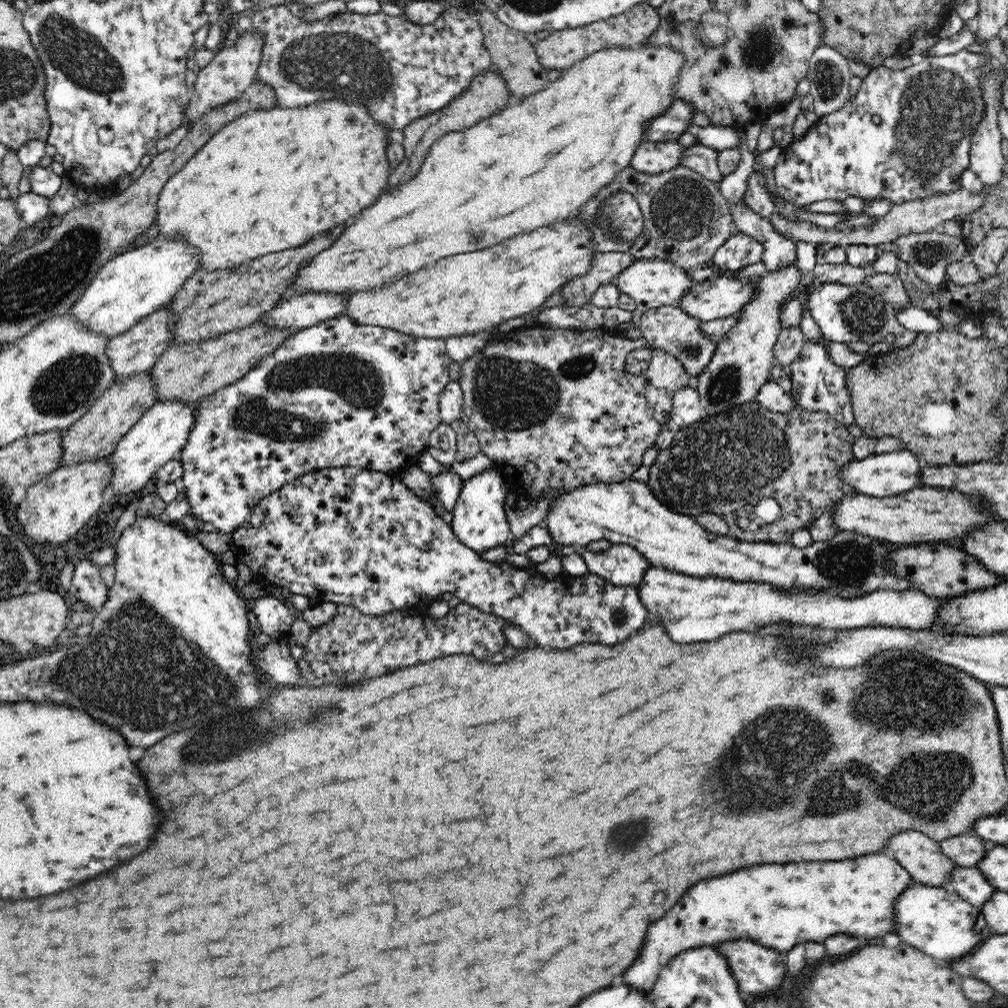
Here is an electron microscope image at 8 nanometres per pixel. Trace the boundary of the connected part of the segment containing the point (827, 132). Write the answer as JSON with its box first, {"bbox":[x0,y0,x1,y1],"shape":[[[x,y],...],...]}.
{"bbox":[773,49,985,207],"shape":[[[967,49],[959,50],[956,54],[950,56],[922,57],[918,59],[914,66],[905,70],[896,71],[883,65],[874,68],[862,79],[860,90],[854,98],[849,98],[840,110],[827,114],[815,124],[815,127],[808,131],[808,134],[800,140],[790,143],[783,149],[776,166],[773,168],[776,190],[786,200],[793,202],[797,206],[804,207],[820,200],[840,200],[844,201],[848,196],[862,196],[866,201],[872,198],[887,198],[894,205],[908,202],[908,200],[920,200],[932,196],[932,194],[954,192],[960,188],[960,185],[954,185],[954,178],[960,176],[964,168],[968,168],[970,148],[970,138],[984,114],[984,101],[982,101],[982,91],[978,85],[978,77],[985,70],[984,55],[981,53],[968,52]]]}

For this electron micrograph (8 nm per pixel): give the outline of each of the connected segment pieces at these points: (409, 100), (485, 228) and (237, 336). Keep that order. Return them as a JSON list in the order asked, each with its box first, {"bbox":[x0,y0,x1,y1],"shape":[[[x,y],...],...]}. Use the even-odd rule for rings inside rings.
[{"bbox":[251,3,497,130],"shape":[[[287,3],[267,7],[257,13],[251,18],[252,31],[256,31],[262,35],[262,50],[260,50],[260,64],[258,64],[258,71],[254,80],[264,83],[272,87],[274,99],[276,103],[274,106],[280,108],[298,108],[300,106],[308,106],[314,102],[322,102],[328,100],[344,100],[348,104],[362,104],[366,106],[368,115],[376,121],[376,123],[392,130],[404,130],[412,121],[417,118],[432,114],[437,110],[443,109],[450,102],[456,100],[463,92],[471,89],[472,81],[480,74],[488,74],[488,72],[497,72],[490,53],[485,47],[484,35],[482,34],[480,23],[472,20],[464,10],[458,8],[446,8],[444,12],[440,12],[440,16],[432,23],[427,25],[419,25],[411,23],[406,20],[404,16],[392,16],[383,13],[382,11],[376,14],[356,14],[356,13],[339,13],[338,15],[326,16],[326,18],[318,18],[307,22],[306,20],[299,19],[288,8]]]},{"bbox":[283,43,684,299],"shape":[[[646,43],[636,45],[630,49],[611,49],[599,50],[586,57],[583,61],[575,62],[572,68],[565,70],[563,76],[555,82],[548,83],[543,91],[528,95],[527,97],[514,100],[499,113],[493,114],[488,118],[482,119],[476,126],[466,128],[464,132],[450,132],[444,138],[436,140],[422,162],[422,168],[414,176],[416,180],[410,180],[398,188],[394,188],[390,194],[382,194],[380,200],[374,202],[374,206],[366,208],[352,226],[348,226],[340,238],[328,246],[326,250],[319,252],[304,266],[298,270],[291,281],[291,286],[283,295],[283,299],[290,296],[300,296],[302,294],[349,294],[354,295],[358,292],[371,291],[372,288],[382,288],[390,282],[396,282],[404,279],[404,276],[416,274],[422,268],[431,268],[441,258],[454,256],[455,254],[468,253],[475,250],[482,250],[495,244],[501,243],[506,239],[514,238],[518,235],[530,234],[533,230],[542,228],[542,226],[551,225],[556,218],[569,218],[578,214],[578,208],[582,206],[591,196],[597,194],[602,186],[606,186],[614,180],[614,176],[630,167],[630,158],[636,150],[636,146],[644,141],[644,124],[664,112],[672,100],[674,100],[674,84],[678,78],[680,70],[684,67],[684,55],[668,49],[666,47],[647,46]]]},{"bbox":[148,323,290,405],"shape":[[[252,323],[242,330],[234,330],[218,338],[194,344],[171,345],[148,371],[152,377],[155,401],[198,405],[208,395],[240,380],[260,359],[276,350],[276,346],[280,346],[290,336],[290,330],[275,330]]]}]

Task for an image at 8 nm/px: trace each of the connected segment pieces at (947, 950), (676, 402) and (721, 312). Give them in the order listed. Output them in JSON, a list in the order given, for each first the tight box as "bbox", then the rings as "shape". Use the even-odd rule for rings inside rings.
[{"bbox":[894,882,988,962],"shape":[[[916,882],[910,885],[898,896],[894,904],[896,936],[900,936],[902,942],[918,948],[920,952],[932,958],[952,962],[968,954],[984,938],[988,938],[988,925],[980,907],[943,887],[932,887]]]},{"bbox":[653,385,705,451],"shape":[[[688,385],[677,390],[673,396],[673,408],[668,422],[658,433],[653,447],[657,451],[666,448],[672,442],[678,430],[700,420],[704,414],[705,410],[701,405],[699,392],[696,388]]]},{"bbox":[678,274,755,322],"shape":[[[725,274],[691,286],[680,300],[678,308],[700,322],[718,320],[738,315],[755,296],[753,290],[755,286],[752,282],[742,282],[732,274]]]}]

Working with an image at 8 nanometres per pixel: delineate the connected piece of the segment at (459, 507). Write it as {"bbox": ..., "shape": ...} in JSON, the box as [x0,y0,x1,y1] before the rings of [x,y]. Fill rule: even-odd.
{"bbox":[450,469,513,555],"shape":[[[500,469],[477,474],[466,481],[456,506],[451,510],[450,524],[456,538],[479,555],[492,548],[504,547],[506,540],[513,538],[509,529],[508,511],[504,508],[504,500],[510,493],[510,486],[501,475]]]}

